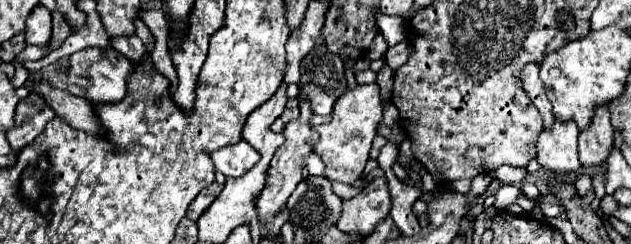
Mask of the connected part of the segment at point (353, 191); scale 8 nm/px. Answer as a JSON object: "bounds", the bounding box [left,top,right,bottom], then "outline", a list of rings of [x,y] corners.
{"bounds":[332,182,360,200],"outline":[[[332,182],[332,192],[336,196],[340,196],[342,200],[346,200],[346,198],[356,196],[360,190],[358,188],[352,188],[352,186],[346,186],[346,184],[340,184],[340,182]]]}

